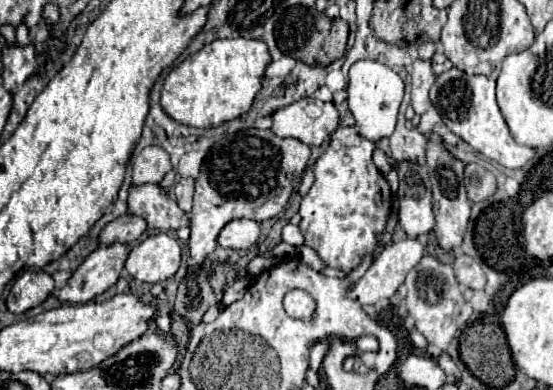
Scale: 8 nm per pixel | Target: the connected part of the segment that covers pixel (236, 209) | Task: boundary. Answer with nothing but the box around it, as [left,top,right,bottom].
[188,129,310,273]

